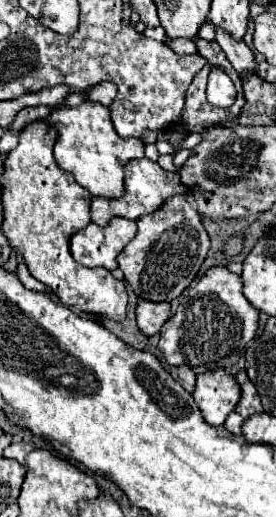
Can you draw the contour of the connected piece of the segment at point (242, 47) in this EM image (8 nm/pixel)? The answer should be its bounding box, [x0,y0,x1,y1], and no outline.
[215,28,257,76]

